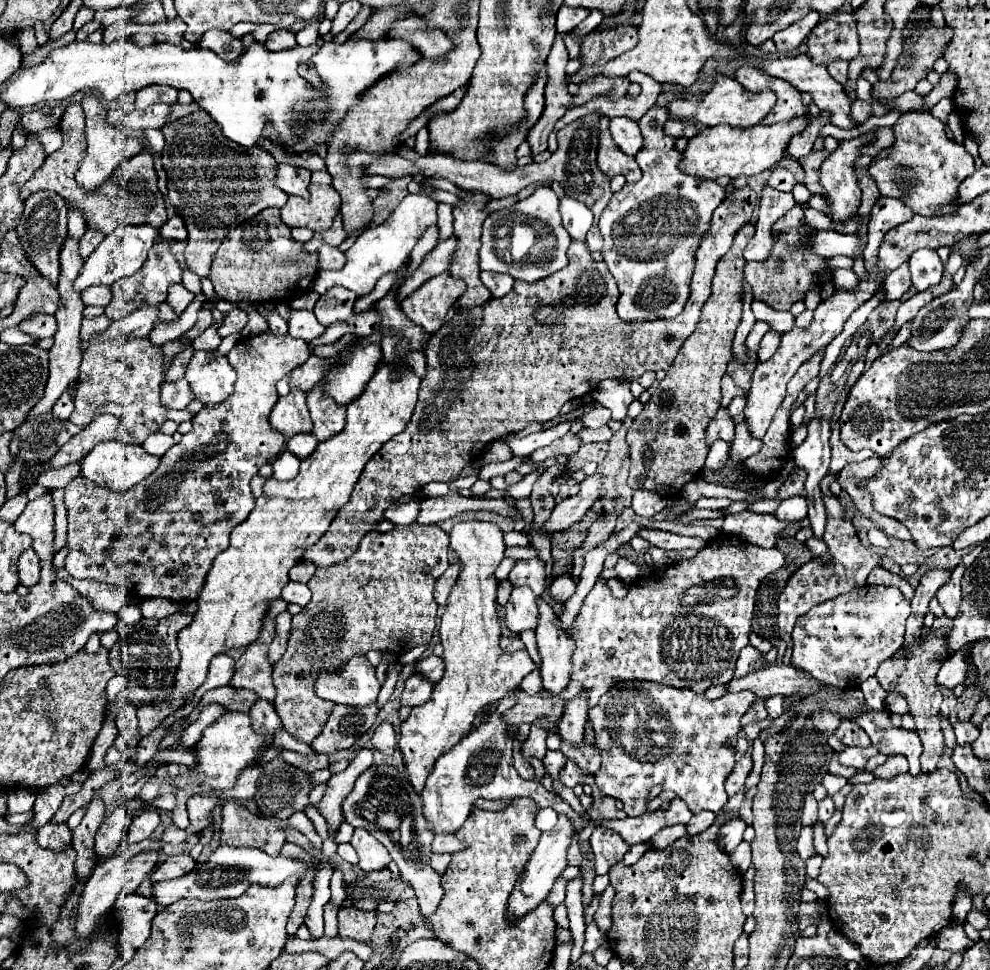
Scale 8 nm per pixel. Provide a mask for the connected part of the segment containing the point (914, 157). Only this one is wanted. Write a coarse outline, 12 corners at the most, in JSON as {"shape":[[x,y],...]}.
{"shape":[[926,111],[902,113],[868,175],[918,215],[944,215],[974,157]]}

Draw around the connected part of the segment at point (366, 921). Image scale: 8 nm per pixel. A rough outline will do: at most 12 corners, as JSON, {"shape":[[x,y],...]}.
{"shape":[[344,907],[338,913],[338,935],[370,943],[374,911]]}

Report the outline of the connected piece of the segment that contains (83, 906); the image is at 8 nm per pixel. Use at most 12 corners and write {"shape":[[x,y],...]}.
{"shape":[[158,851],[104,861],[76,907],[76,935],[90,937],[120,893],[134,893]]}

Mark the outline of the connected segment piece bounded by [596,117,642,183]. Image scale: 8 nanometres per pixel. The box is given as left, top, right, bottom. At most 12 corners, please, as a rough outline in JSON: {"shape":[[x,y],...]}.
{"shape":[[600,119],[598,167],[604,175],[624,175],[628,183],[642,177],[634,157],[620,153]]}

